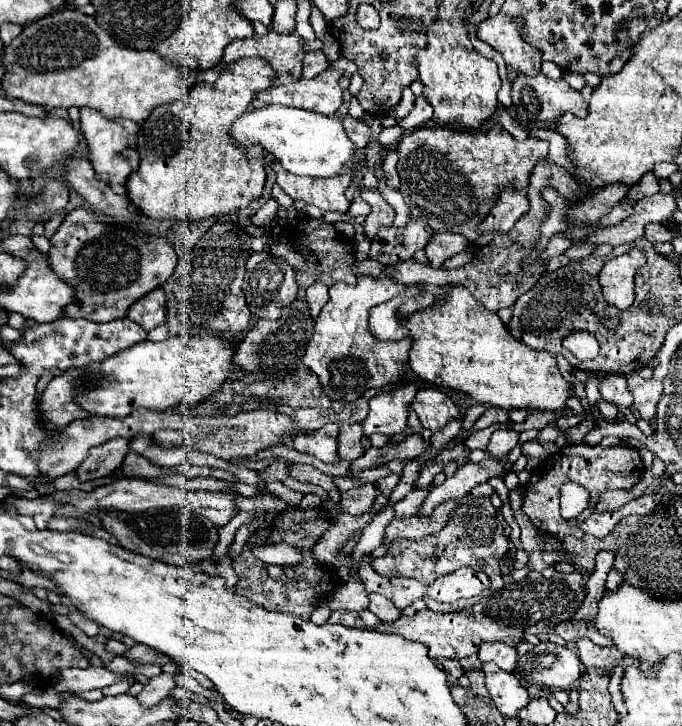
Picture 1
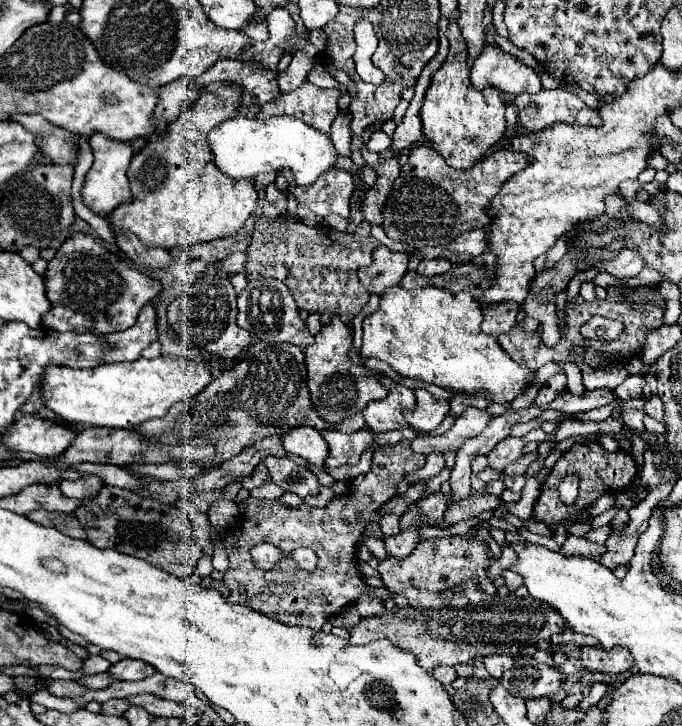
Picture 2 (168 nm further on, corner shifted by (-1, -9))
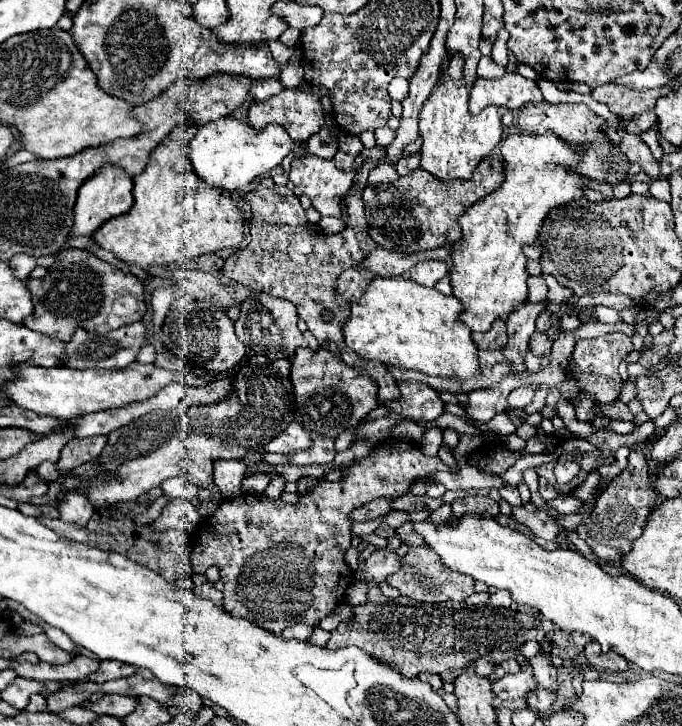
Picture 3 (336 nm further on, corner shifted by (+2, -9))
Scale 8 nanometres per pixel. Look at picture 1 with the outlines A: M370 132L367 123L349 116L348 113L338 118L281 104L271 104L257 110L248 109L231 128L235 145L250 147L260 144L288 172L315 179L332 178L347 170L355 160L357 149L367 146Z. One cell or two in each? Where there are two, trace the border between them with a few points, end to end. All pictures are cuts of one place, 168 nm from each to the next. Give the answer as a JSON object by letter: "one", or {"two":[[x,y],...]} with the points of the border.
{"A":{"two":[[339,118],[346,135],[358,148]]}}

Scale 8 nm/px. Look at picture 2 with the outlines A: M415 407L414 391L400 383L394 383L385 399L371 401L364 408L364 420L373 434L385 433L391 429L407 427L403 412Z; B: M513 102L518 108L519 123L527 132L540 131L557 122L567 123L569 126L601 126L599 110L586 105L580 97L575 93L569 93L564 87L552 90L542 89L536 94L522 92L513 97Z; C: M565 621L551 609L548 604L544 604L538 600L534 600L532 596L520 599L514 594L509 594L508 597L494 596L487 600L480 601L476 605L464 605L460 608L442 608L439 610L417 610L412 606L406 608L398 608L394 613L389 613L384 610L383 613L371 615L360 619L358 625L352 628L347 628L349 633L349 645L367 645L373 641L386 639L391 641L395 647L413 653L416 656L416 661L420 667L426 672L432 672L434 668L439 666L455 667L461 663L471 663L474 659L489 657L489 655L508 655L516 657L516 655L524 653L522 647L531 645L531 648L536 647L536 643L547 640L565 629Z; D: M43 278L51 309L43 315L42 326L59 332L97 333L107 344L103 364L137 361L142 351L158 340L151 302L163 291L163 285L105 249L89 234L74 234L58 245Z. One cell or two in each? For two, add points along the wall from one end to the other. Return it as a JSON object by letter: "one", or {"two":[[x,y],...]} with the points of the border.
{"A":"one","B":"one","C":"one","D":{"two":[[150,303],[148,302],[139,311],[135,321],[129,327],[100,335]]}}

